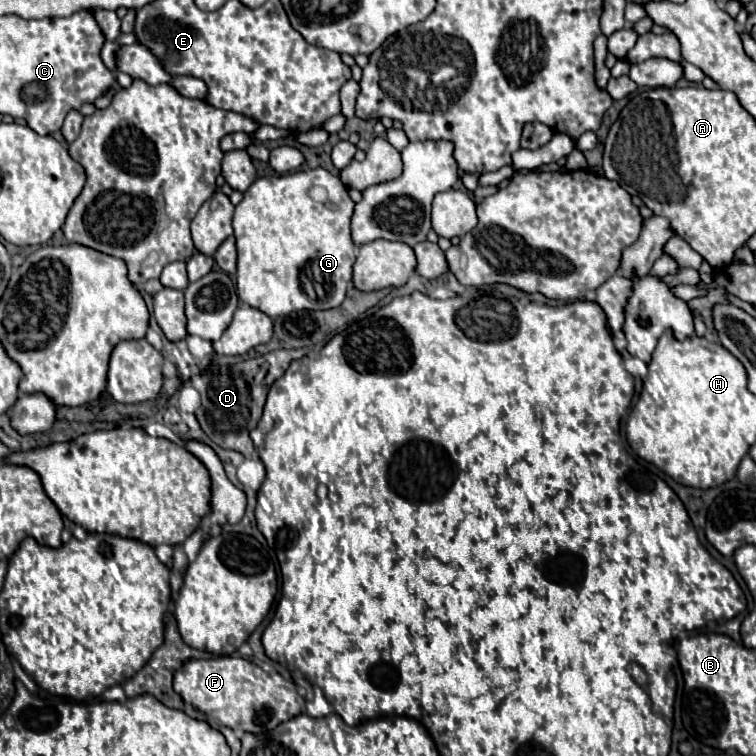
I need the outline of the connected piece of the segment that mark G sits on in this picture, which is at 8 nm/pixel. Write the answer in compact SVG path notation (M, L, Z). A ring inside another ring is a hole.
M325 168L257 178L243 194L243 200L235 206L233 216L239 254L236 268L238 298L253 308L263 310L270 318L286 317L301 310L337 308L345 300L357 256L351 240L353 210L355 202L349 198L345 184Z

